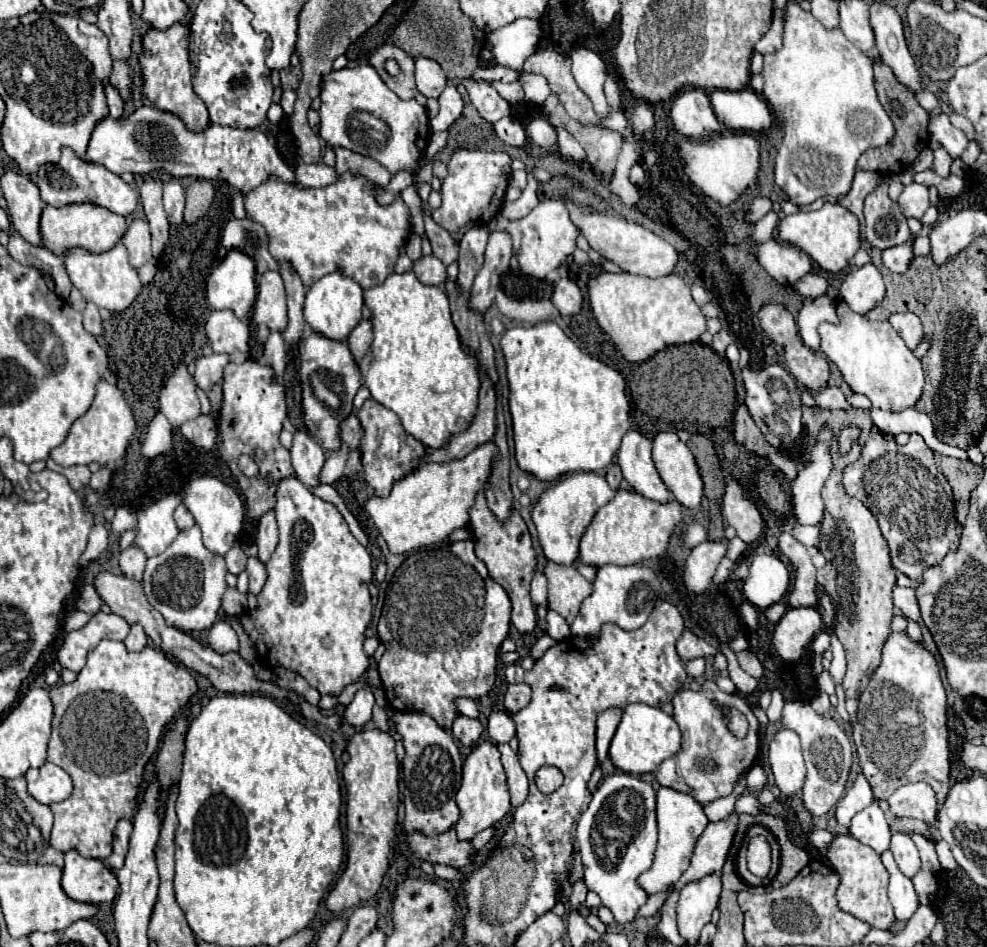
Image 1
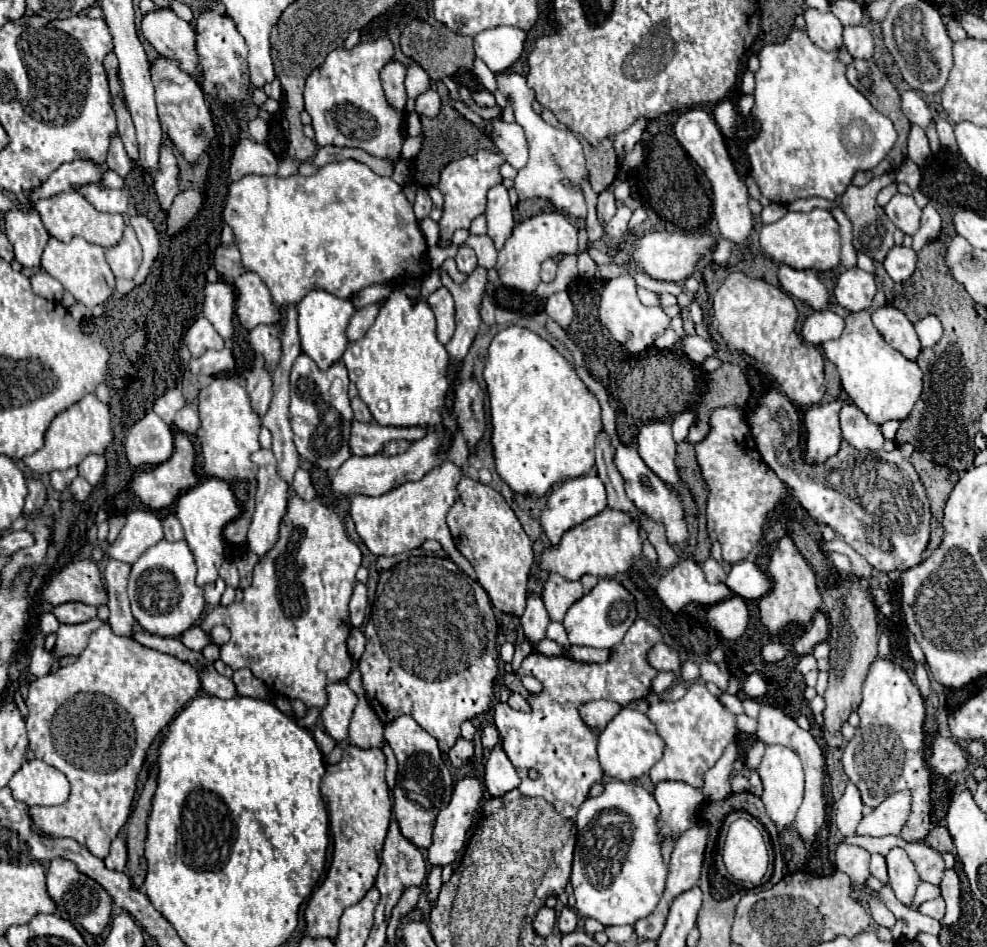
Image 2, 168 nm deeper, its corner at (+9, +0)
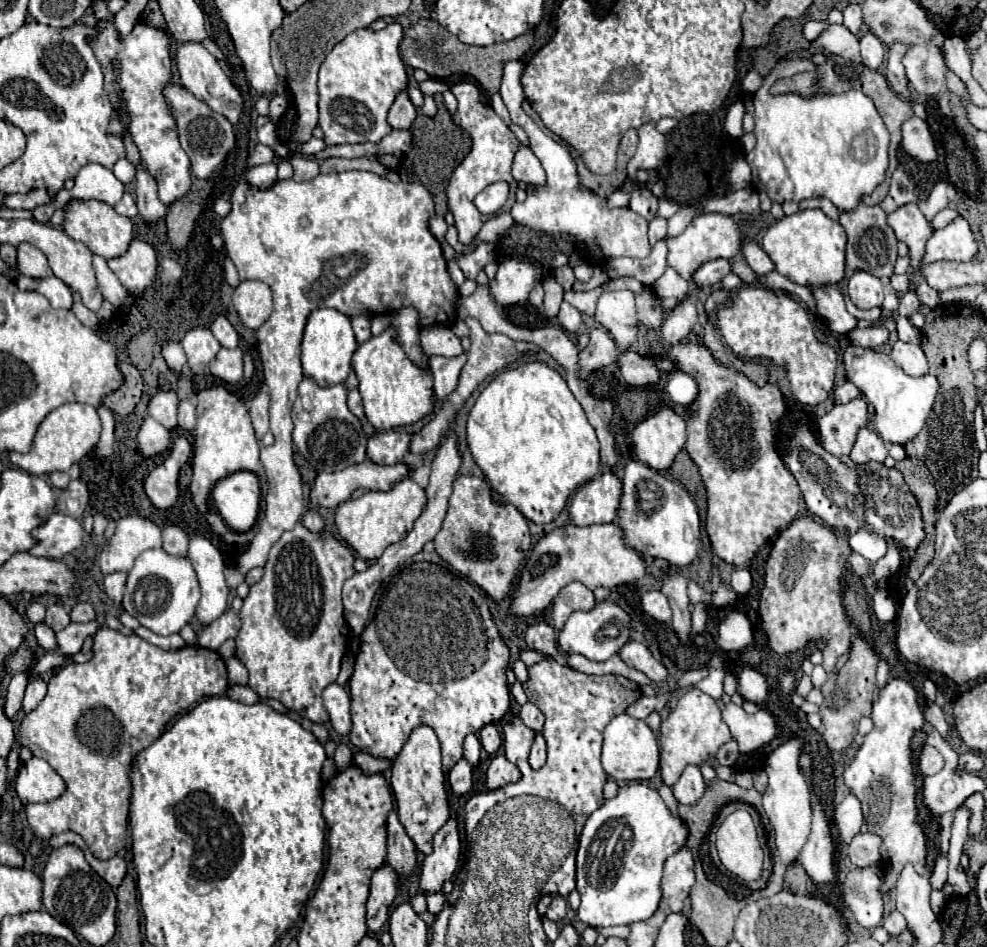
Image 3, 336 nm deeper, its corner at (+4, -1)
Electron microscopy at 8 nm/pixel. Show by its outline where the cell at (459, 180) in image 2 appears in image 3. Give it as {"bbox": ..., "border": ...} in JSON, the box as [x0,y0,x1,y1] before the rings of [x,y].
{"bbox":[447,83,519,245],"border":[[[457,83],[451,87],[453,95],[457,97],[459,101],[459,109],[457,113],[453,115],[455,117],[455,123],[461,125],[473,139],[473,149],[469,151],[469,155],[463,159],[463,163],[453,171],[451,179],[449,179],[449,185],[447,185],[447,199],[449,199],[449,211],[453,213],[455,217],[455,227],[459,231],[459,243],[463,245],[469,245],[481,225],[485,223],[487,215],[479,213],[473,199],[487,187],[487,185],[493,185],[497,181],[505,181],[509,183],[511,191],[509,191],[509,199],[507,203],[501,207],[501,211],[509,211],[515,203],[515,189],[517,189],[517,181],[513,179],[511,175],[511,165],[513,165],[513,155],[517,153],[519,149],[519,139],[515,137],[515,133],[503,123],[503,119],[485,103],[481,103],[481,97],[479,97],[479,89],[475,83]]]}

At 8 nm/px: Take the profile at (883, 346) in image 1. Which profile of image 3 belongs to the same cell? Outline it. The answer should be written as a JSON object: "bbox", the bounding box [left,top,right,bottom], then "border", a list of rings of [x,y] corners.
{"bbox":[843,345,939,445],"border":[[[849,345],[845,349],[843,363],[847,371],[847,381],[851,381],[863,393],[869,407],[873,409],[875,431],[885,443],[905,445],[921,431],[939,389],[939,383],[933,375],[911,377],[889,355],[855,345]]]}

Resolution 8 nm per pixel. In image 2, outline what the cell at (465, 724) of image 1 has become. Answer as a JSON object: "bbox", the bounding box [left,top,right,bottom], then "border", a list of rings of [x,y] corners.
{"bbox":[448,738,474,768],"border":[[[458,738],[456,744],[452,746],[452,750],[448,752],[448,760],[452,762],[452,766],[456,768],[462,768],[474,754],[474,744],[464,740],[464,738]]]}

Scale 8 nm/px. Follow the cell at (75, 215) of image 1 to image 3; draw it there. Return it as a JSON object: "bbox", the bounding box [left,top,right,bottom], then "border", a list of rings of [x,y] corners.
{"bbox":[63,199,133,259],"border":[[[71,199],[65,205],[65,215],[63,215],[63,231],[75,239],[87,243],[87,247],[105,259],[119,257],[127,251],[131,239],[133,239],[133,223],[129,217],[123,217],[113,211],[111,205],[101,203],[101,201],[83,201],[83,199]]]}

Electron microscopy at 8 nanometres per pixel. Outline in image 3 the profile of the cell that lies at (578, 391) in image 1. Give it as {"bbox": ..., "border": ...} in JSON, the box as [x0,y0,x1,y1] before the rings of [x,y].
{"bbox":[467,359,601,523],"border":[[[535,359],[535,361],[521,363],[521,365],[517,365],[517,367],[505,369],[501,375],[497,375],[497,377],[481,391],[481,395],[479,395],[477,403],[473,405],[473,409],[471,409],[471,413],[469,413],[469,419],[467,419],[467,445],[469,445],[471,455],[475,457],[477,465],[483,469],[483,473],[485,473],[489,485],[491,485],[491,489],[495,489],[499,495],[503,495],[505,501],[513,503],[527,519],[531,519],[531,521],[535,521],[535,523],[549,523],[549,521],[553,521],[553,519],[561,513],[561,509],[565,507],[567,497],[571,495],[571,491],[575,491],[581,483],[593,479],[593,477],[599,473],[599,465],[601,465],[601,463],[599,463],[599,441],[597,441],[597,437],[595,437],[593,427],[591,427],[589,421],[587,421],[587,415],[585,415],[583,407],[579,405],[579,401],[575,399],[575,395],[569,391],[567,381],[561,377],[561,373],[557,373],[557,371],[551,369],[547,363],[537,361],[537,359]]]}

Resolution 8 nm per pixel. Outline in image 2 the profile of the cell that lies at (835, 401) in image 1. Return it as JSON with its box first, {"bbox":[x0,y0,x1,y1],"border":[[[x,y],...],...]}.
{"bbox":[840,402,884,450],"border":[[[844,402],[844,408],[840,412],[840,424],[844,440],[850,442],[856,450],[882,450],[884,436],[880,432],[880,426],[872,424],[866,414],[854,404]]]}

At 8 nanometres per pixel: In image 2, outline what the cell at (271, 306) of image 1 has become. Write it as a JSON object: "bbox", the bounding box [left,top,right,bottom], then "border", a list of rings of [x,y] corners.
{"bbox":[234,272,278,330],"border":[[[246,272],[234,280],[236,290],[236,314],[246,330],[258,324],[274,324],[278,320],[278,308],[272,302],[268,286],[254,272]]]}

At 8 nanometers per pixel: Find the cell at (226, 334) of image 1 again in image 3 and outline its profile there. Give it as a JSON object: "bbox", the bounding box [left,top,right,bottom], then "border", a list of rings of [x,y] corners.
{"bbox":[181,327,221,373],"border":[[[195,327],[185,333],[181,339],[181,345],[187,355],[187,363],[193,369],[193,373],[205,373],[209,361],[219,353],[221,345],[213,337],[213,333],[207,327]]]}

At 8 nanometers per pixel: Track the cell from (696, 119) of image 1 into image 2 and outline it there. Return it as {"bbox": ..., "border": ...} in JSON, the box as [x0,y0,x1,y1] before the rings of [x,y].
{"bbox":[674,108,752,252],"border":[[[690,108],[686,110],[678,122],[674,124],[674,132],[678,142],[684,146],[684,150],[698,162],[698,166],[704,170],[706,178],[712,184],[714,192],[714,216],[720,228],[720,234],[728,240],[732,240],[742,252],[750,252],[750,236],[752,236],[752,214],[748,210],[748,190],[742,182],[742,178],[736,174],[732,160],[728,156],[728,150],[724,146],[724,138],[714,122],[702,108]]]}

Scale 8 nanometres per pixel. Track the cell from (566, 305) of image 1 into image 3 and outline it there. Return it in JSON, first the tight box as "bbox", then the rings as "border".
{"bbox":[559,301,581,333],"border":[[[563,301],[561,303],[561,311],[559,311],[559,323],[563,325],[565,331],[577,333],[579,325],[581,325],[581,313],[573,305],[569,305],[569,303]]]}

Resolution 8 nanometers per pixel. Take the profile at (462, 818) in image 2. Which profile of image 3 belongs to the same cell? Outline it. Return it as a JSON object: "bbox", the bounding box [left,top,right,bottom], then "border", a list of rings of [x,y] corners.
{"bbox":[421,819,461,893],"border":[[[449,819],[433,839],[433,853],[421,863],[421,889],[425,893],[439,891],[441,885],[453,877],[461,855],[461,839],[457,819]]]}

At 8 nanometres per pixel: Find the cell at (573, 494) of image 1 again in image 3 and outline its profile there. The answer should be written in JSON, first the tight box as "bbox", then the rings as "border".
{"bbox":[569,471,621,525],"border":[[[611,471],[581,485],[569,505],[569,523],[593,525],[611,523],[617,517],[621,499],[621,481]]]}

